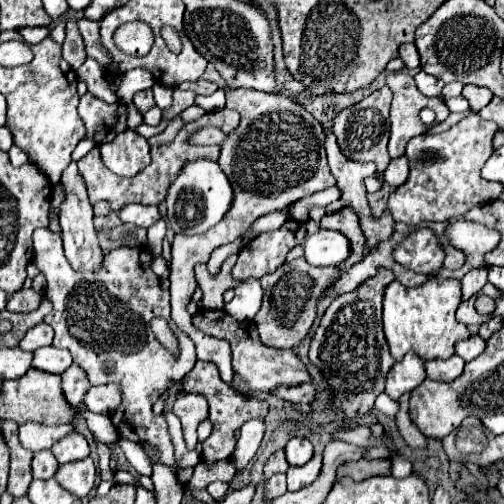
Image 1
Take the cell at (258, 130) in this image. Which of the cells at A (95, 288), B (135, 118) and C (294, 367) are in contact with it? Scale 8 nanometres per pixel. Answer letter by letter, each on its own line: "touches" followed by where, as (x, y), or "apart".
A: touches (179, 327)
B: apart
C: touches (219, 338)

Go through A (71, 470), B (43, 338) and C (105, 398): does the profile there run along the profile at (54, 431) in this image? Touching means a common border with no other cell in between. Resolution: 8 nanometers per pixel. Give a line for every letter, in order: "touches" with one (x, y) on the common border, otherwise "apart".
A: apart
B: apart
C: apart

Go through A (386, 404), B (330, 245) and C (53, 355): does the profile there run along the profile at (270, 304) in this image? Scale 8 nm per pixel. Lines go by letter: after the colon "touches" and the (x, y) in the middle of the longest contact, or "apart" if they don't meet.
A: apart
B: touches (317, 266)
C: apart

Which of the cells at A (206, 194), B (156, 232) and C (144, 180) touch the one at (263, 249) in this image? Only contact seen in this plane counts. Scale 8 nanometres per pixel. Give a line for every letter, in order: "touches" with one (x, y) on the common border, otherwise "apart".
A: apart
B: apart
C: apart

